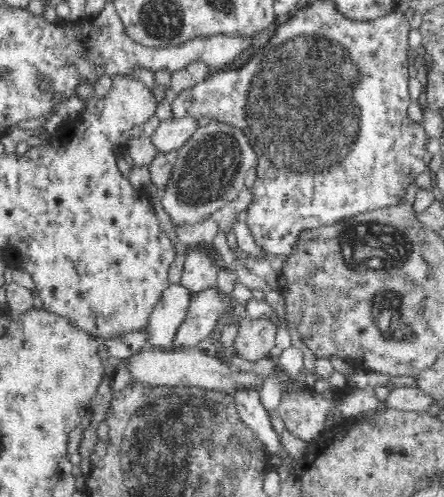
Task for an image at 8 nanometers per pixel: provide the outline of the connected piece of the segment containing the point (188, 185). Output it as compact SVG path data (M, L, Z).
M210 122L196 132L177 150L164 189L160 191L161 206L173 226L205 222L211 214L235 200L245 184L245 175L257 163L257 153L246 132L227 122Z

